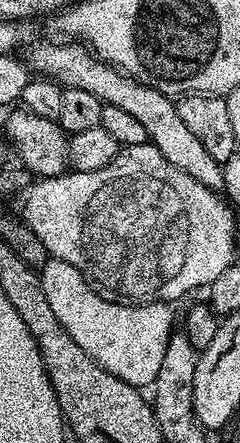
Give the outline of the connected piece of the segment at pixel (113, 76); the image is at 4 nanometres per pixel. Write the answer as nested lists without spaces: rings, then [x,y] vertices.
[[[77,40],[58,41],[62,42],[29,43],[28,65],[35,75],[49,76],[66,88],[84,88],[84,92],[92,92],[92,96],[96,96],[105,105],[128,112],[128,116],[133,116],[141,124],[150,145],[162,153],[168,164],[176,164],[176,168],[188,172],[188,176],[200,180],[200,184],[210,190],[222,190],[222,163],[208,156],[204,144],[200,144],[200,140],[196,140],[193,132],[184,125],[184,120],[180,120],[180,112],[171,95],[161,94],[156,88],[137,82],[129,74],[123,74]]]

